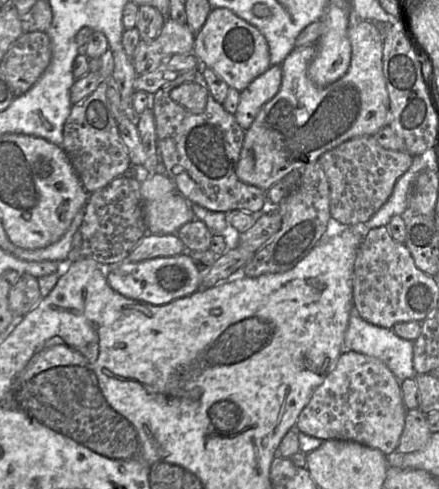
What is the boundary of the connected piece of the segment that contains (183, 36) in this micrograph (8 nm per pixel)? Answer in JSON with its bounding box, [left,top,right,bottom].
[133,18,195,75]

